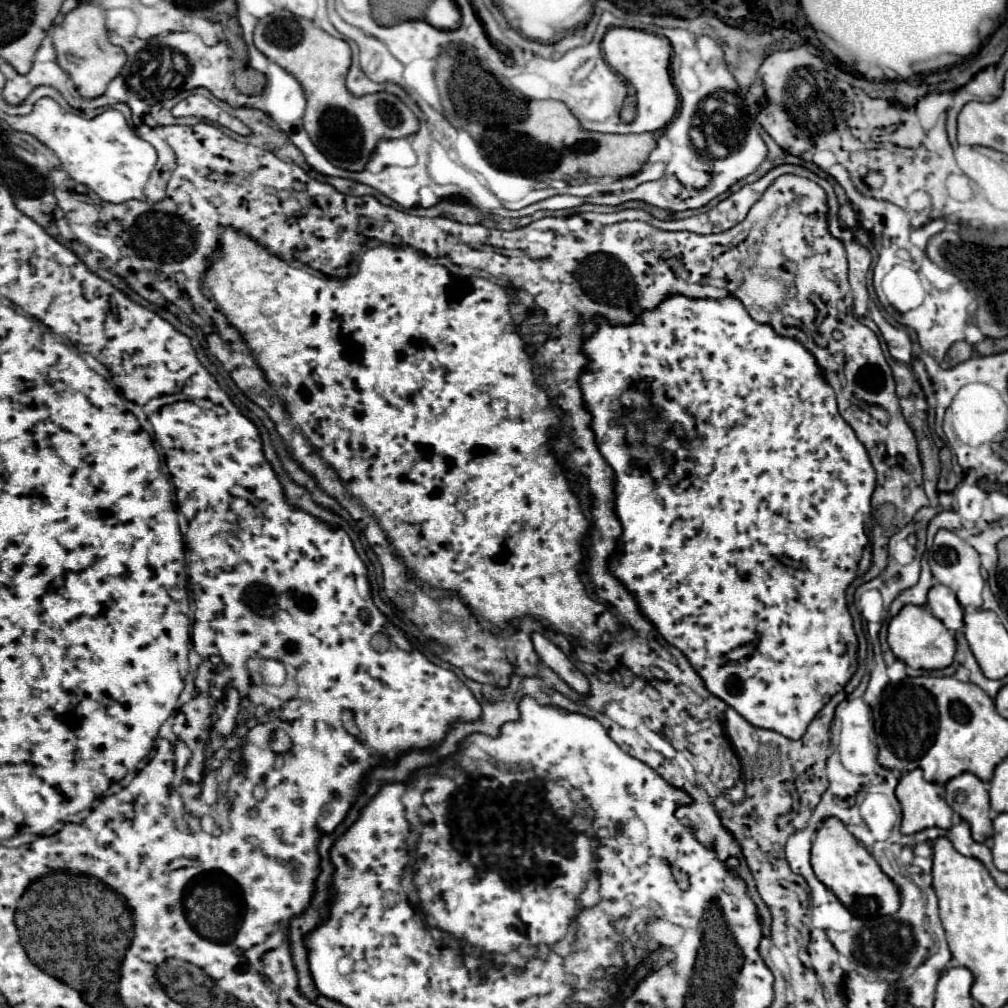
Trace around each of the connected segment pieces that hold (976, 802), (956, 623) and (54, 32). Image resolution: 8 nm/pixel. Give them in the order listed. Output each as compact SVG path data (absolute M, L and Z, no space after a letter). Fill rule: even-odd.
M963 772L945 784L947 804L971 826L975 842L987 842L993 838L991 808L987 798L987 786L971 772Z
M935 584L927 594L927 606L935 618L939 618L949 630L963 628L963 608L957 602L957 596L951 588Z
M79 4L71 10L63 24L51 28L51 40L57 52L57 64L71 76L77 92L83 98L97 98L105 92L107 84L119 74L125 66L125 54L119 46L113 46L107 38L105 28L105 10L97 4Z

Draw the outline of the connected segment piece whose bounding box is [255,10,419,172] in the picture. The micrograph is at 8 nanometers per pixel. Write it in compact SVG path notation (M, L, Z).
M287 10L273 12L259 20L255 28L255 46L261 54L301 82L307 96L307 112L303 116L305 130L333 166L361 172L379 140L405 138L419 130L417 116L397 96L387 92L359 98L351 96L345 86L345 76L351 66L349 44L315 28L309 20L297 18Z

